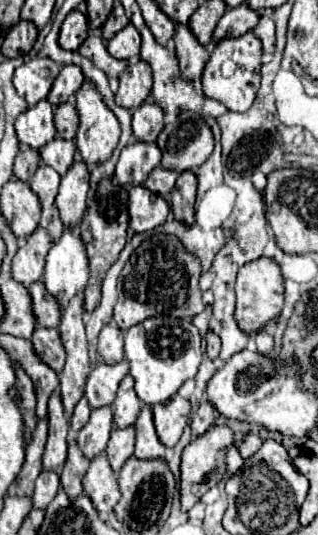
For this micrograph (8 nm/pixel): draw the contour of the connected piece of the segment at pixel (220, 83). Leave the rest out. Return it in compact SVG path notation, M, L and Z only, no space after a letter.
M247 32L237 38L223 38L213 46L211 58L203 68L203 94L225 104L233 112L245 112L253 104L261 82L261 40Z

